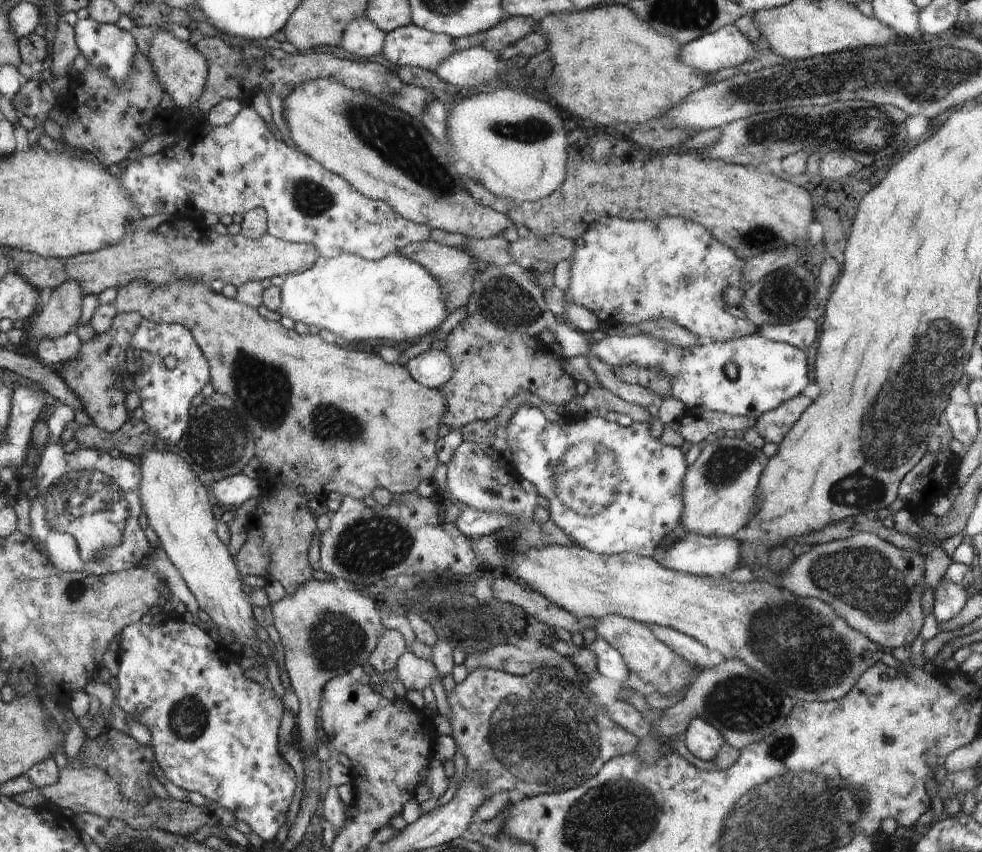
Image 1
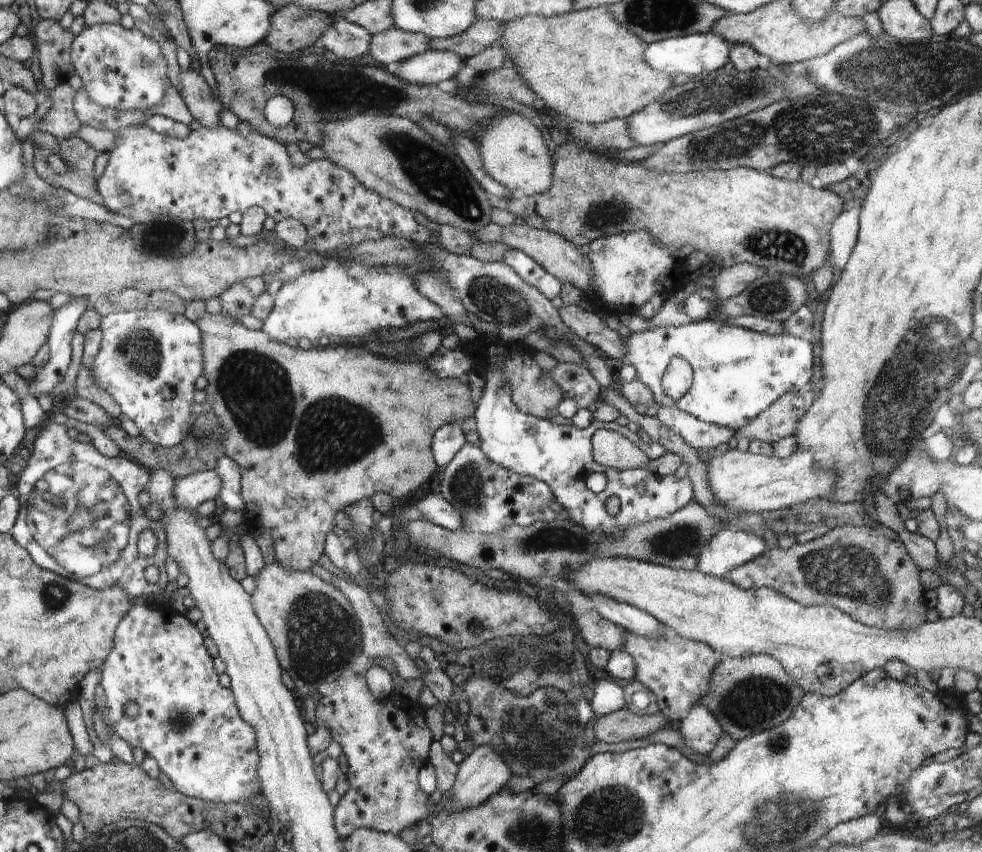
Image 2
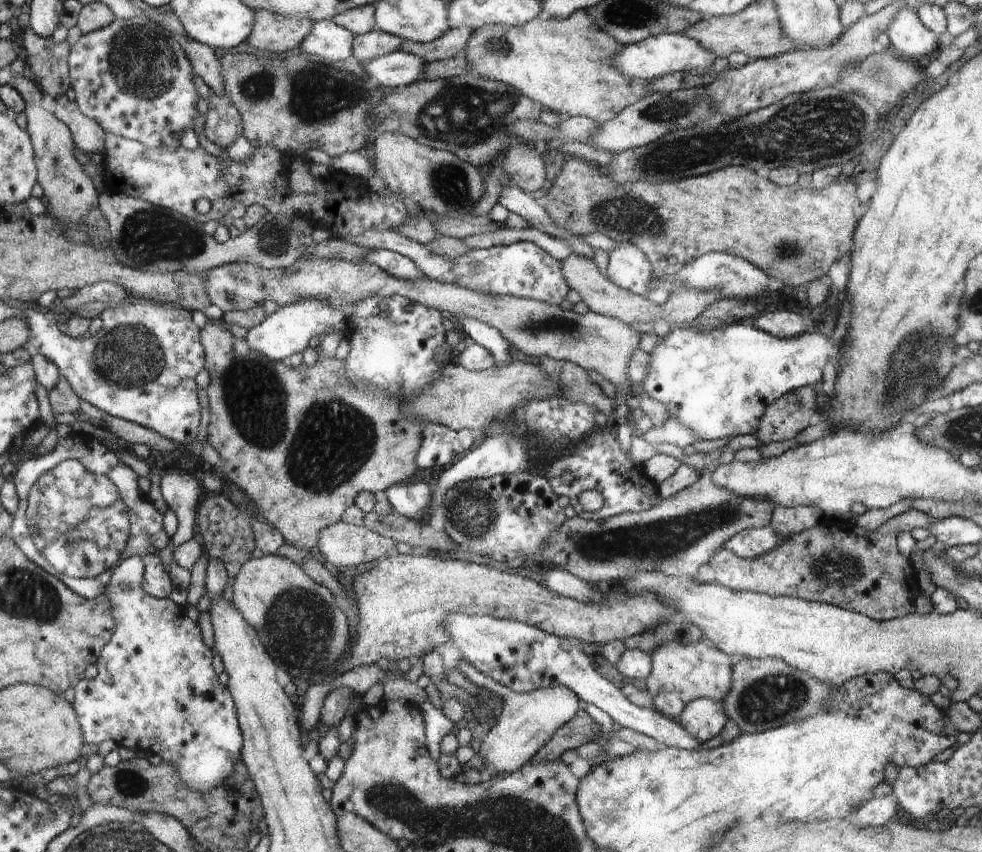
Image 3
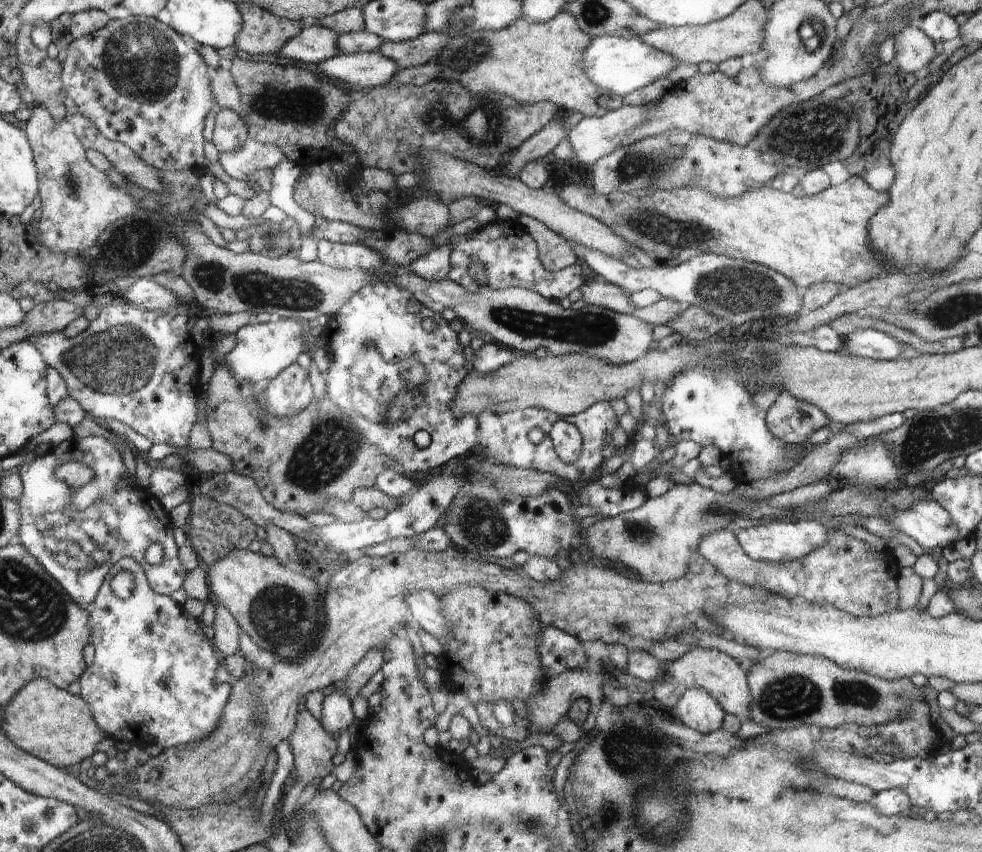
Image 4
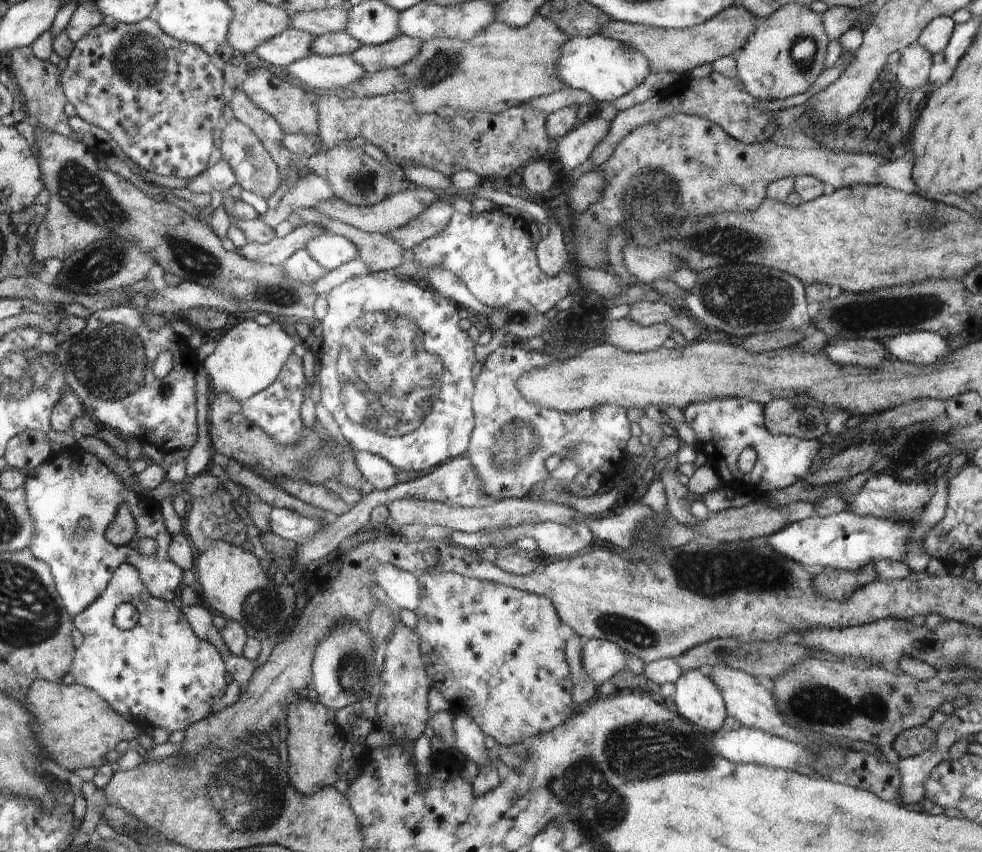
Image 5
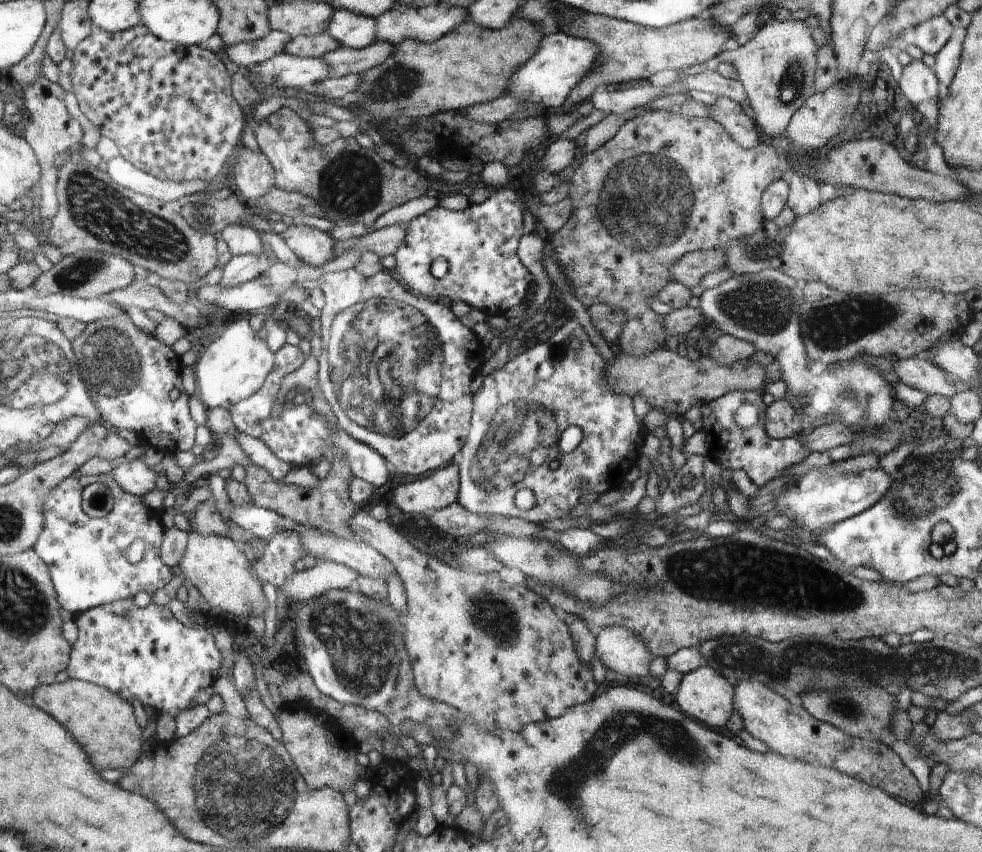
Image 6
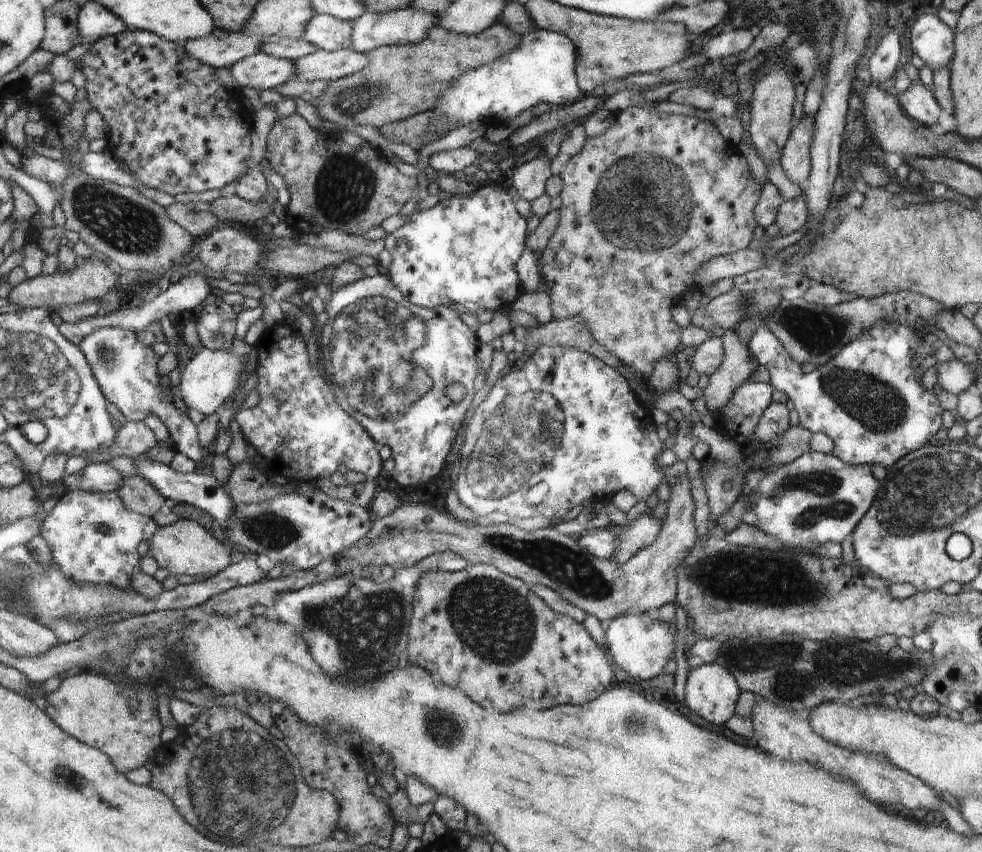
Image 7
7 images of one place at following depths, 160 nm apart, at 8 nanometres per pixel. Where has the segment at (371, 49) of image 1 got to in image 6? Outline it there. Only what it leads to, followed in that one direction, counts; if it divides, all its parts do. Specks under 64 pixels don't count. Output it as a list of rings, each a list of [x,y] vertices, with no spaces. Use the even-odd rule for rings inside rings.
[[[272,30],[263,39],[253,40],[251,43],[238,43],[233,47],[226,47],[225,51],[238,66],[252,68],[273,56],[286,53],[285,48],[291,38],[288,33]]]

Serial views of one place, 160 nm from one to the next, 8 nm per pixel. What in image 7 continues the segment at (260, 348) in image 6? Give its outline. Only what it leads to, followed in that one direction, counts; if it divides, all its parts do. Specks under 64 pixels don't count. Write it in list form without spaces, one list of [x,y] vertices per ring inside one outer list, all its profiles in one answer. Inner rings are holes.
[[[238,337],[233,338],[231,348],[234,353],[222,349],[213,351],[204,347],[196,353],[191,353],[186,370],[181,374],[180,384],[181,393],[188,408],[194,408],[207,417],[216,413],[218,408],[232,396],[239,386],[241,373],[246,368],[252,348],[244,339]]]

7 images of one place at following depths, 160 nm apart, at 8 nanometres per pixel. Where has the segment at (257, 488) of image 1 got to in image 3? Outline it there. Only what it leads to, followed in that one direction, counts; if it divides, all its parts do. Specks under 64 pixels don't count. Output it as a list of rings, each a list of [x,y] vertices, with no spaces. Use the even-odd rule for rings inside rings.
[[[178,472],[161,474],[160,492],[168,509],[176,514],[177,530],[171,539],[176,547],[196,537],[196,510],[203,495],[202,484],[194,476]]]

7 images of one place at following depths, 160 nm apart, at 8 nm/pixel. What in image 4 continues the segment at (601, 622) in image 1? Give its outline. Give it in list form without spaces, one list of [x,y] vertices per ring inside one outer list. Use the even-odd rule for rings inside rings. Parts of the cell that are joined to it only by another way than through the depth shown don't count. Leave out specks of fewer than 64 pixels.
[[[691,648],[682,656],[664,662],[660,665],[660,670],[662,674],[653,680],[653,689],[649,697],[663,704],[666,713],[670,708],[676,707],[678,698],[686,690],[696,687],[706,690],[714,700],[718,700],[718,704],[727,714],[740,717],[742,720],[748,719],[748,710],[752,704],[752,698],[750,698],[747,674],[731,656],[717,650]]]

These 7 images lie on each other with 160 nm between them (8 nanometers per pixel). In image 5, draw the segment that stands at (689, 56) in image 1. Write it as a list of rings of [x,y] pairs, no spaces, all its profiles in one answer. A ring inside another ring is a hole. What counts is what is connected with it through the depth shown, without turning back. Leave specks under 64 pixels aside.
[[[600,34],[589,37],[576,35],[569,38],[561,51],[563,52],[559,61],[561,81],[565,82],[565,86],[587,92],[601,105],[607,105],[616,98],[628,94],[652,73],[651,64],[643,52]]]

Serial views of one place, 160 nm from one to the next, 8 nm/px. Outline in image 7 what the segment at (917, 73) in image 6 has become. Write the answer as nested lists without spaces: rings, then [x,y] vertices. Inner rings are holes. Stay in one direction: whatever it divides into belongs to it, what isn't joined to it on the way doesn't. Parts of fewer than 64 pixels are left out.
[[[920,79],[912,81],[906,91],[900,93],[900,105],[912,120],[922,124],[934,124],[940,116],[940,106],[933,90]]]

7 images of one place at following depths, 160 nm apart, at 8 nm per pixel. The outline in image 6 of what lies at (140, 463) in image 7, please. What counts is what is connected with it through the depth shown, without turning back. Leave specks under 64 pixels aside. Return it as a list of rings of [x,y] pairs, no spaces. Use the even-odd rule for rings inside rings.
[[[254,504],[234,507],[234,511],[228,510],[224,512],[224,515],[238,526],[250,530],[258,538],[269,542],[278,531],[287,528],[285,525],[287,519],[281,514],[269,508],[257,507]]]

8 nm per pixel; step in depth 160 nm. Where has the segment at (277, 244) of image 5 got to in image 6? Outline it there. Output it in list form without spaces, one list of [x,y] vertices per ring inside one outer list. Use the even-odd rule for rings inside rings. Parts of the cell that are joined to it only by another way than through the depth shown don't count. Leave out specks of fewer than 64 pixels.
[[[262,250],[259,255],[245,254],[233,256],[222,268],[222,278],[218,285],[232,288],[260,276],[270,268],[269,255]]]

